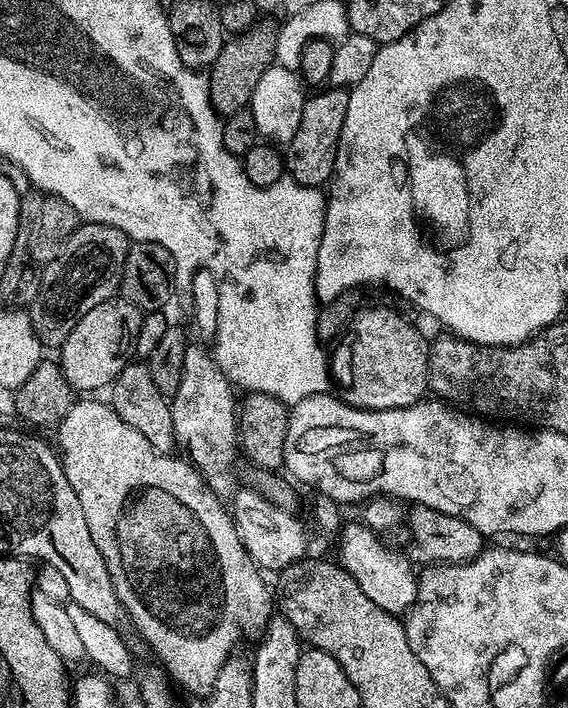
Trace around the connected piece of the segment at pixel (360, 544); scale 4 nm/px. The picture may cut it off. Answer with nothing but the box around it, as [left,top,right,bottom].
[338,522,418,614]

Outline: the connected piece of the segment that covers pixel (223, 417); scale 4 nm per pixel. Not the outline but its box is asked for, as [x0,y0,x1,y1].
[170,342,238,494]

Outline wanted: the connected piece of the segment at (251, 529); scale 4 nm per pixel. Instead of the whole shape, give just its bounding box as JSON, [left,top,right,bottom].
[230,486,309,573]

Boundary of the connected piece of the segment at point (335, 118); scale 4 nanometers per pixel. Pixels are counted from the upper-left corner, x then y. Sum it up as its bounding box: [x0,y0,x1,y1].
[283,87,348,188]

